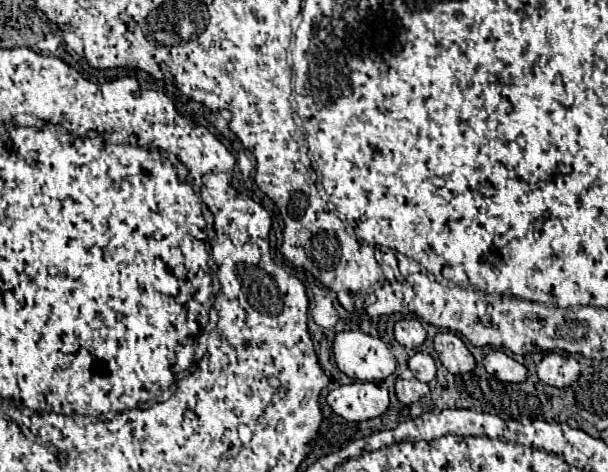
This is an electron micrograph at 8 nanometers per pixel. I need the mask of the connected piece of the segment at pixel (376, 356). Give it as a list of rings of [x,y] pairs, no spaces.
[[[344,331],[334,337],[334,359],[342,373],[358,381],[386,379],[396,371],[396,359],[384,341],[364,331]]]

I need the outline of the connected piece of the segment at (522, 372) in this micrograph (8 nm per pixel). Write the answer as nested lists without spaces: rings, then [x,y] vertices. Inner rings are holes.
[[[496,349],[484,357],[484,369],[490,375],[496,375],[504,383],[520,383],[526,379],[526,367],[512,357],[508,357],[504,351]]]

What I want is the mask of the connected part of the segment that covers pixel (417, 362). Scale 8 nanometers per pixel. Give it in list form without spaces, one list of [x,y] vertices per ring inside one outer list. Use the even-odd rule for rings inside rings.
[[[416,351],[410,359],[408,359],[408,367],[412,371],[412,375],[416,379],[420,379],[422,383],[430,383],[436,377],[436,365],[434,359],[426,353],[426,351]]]

